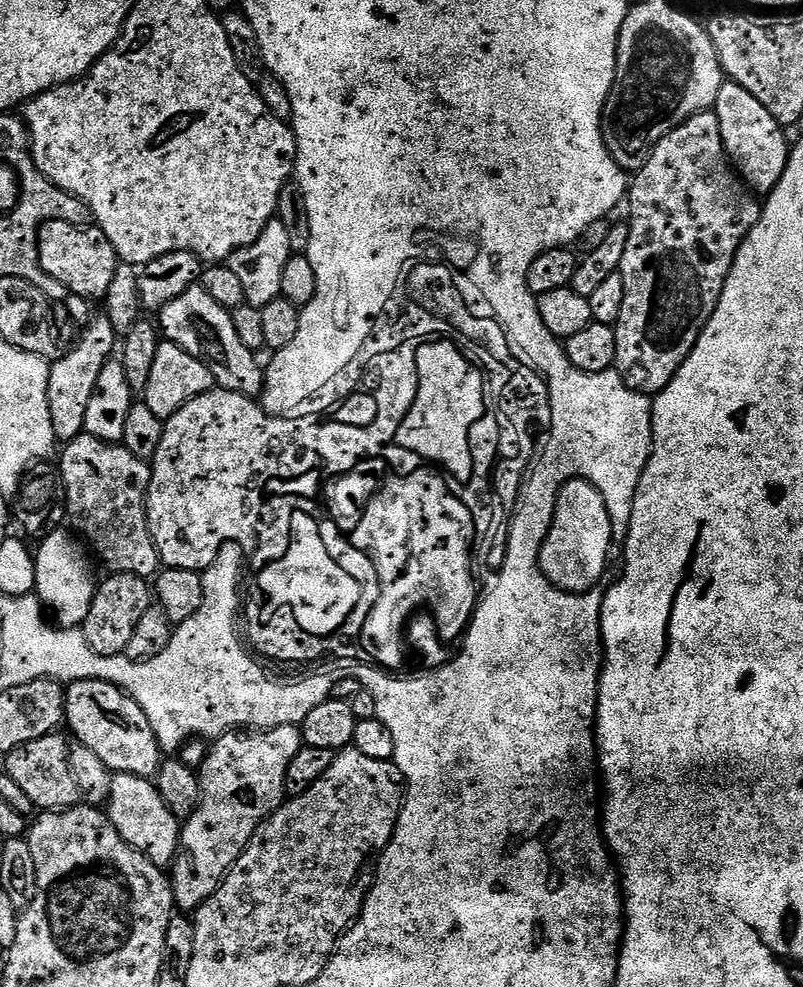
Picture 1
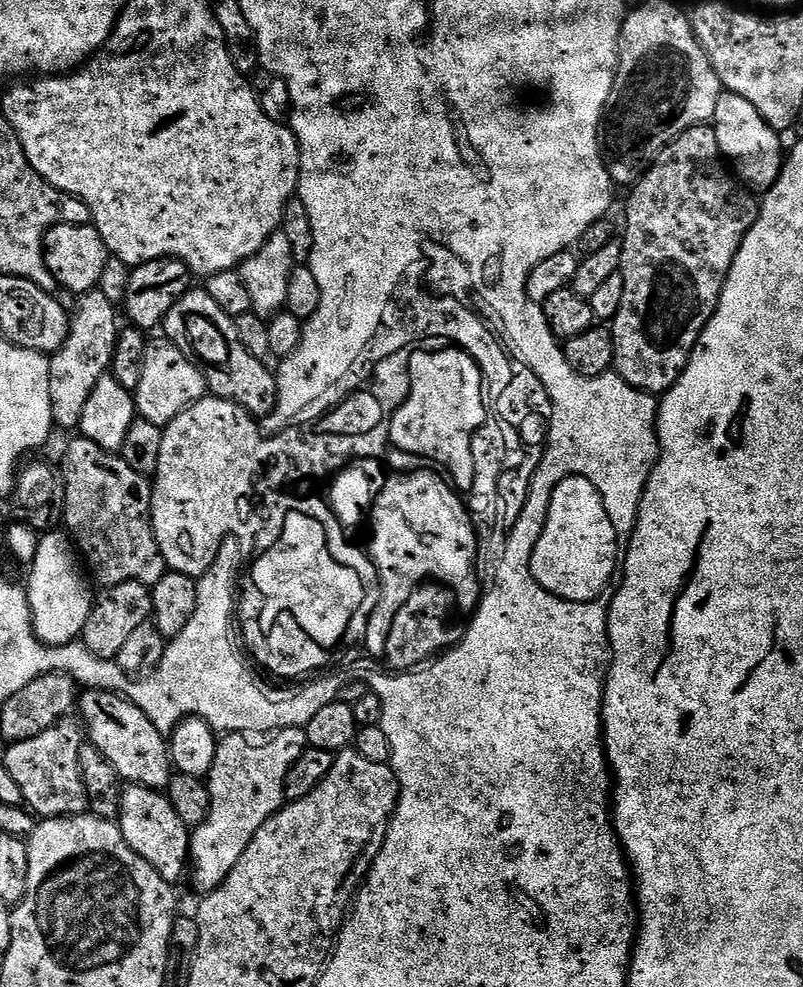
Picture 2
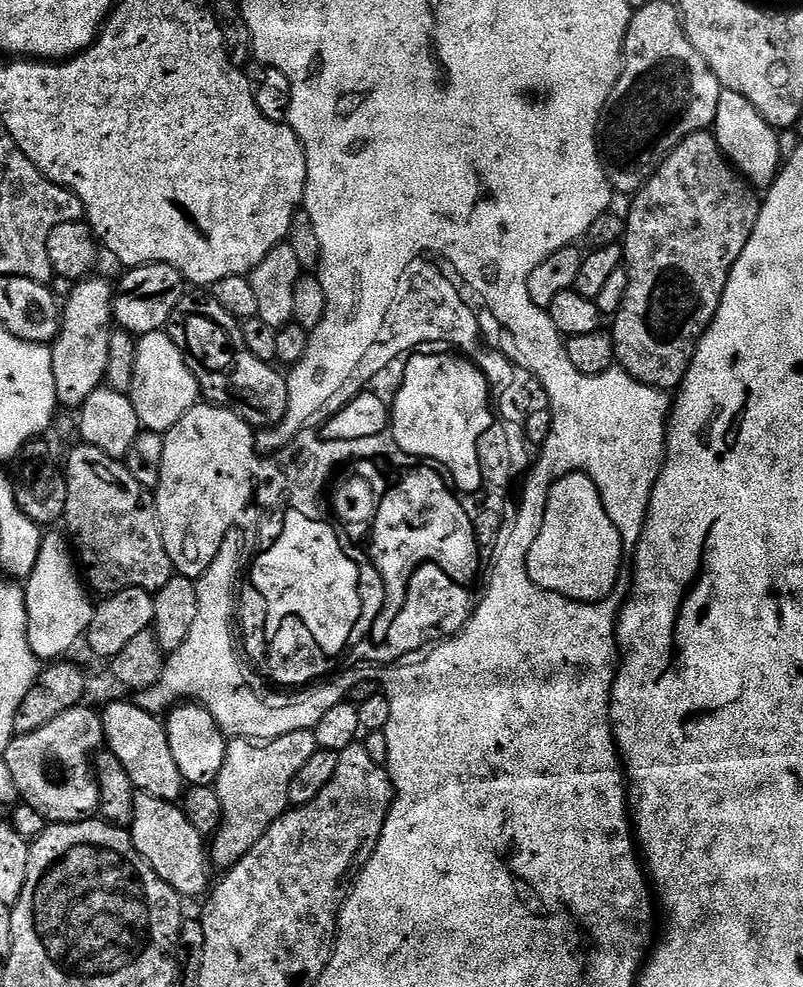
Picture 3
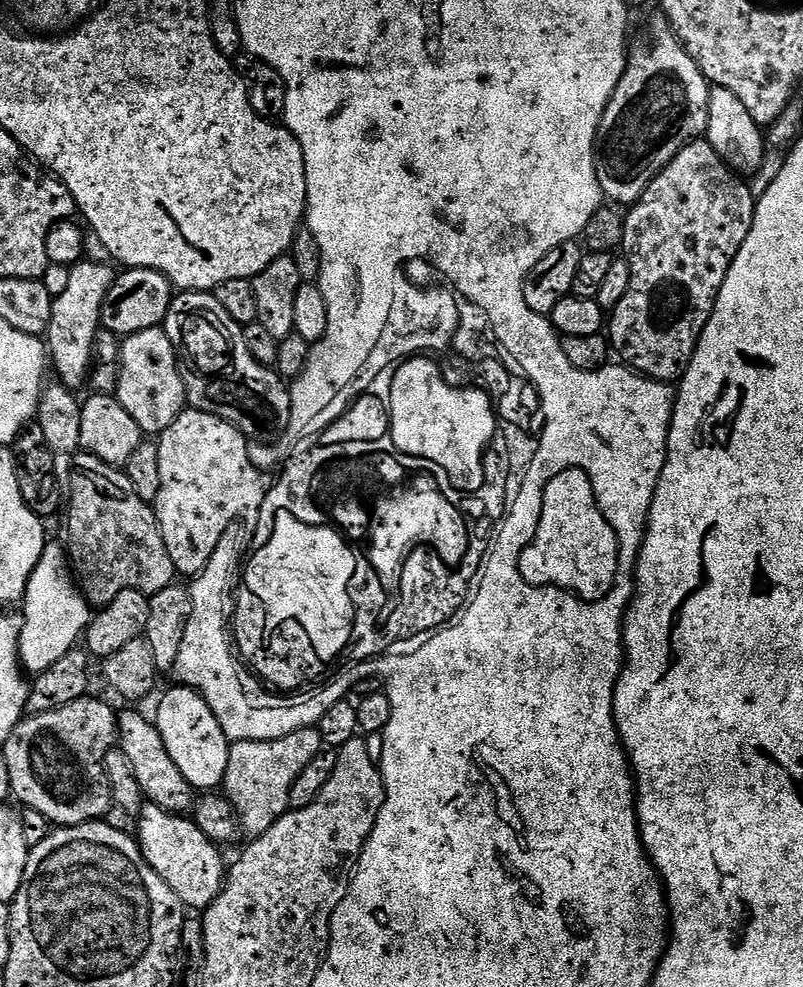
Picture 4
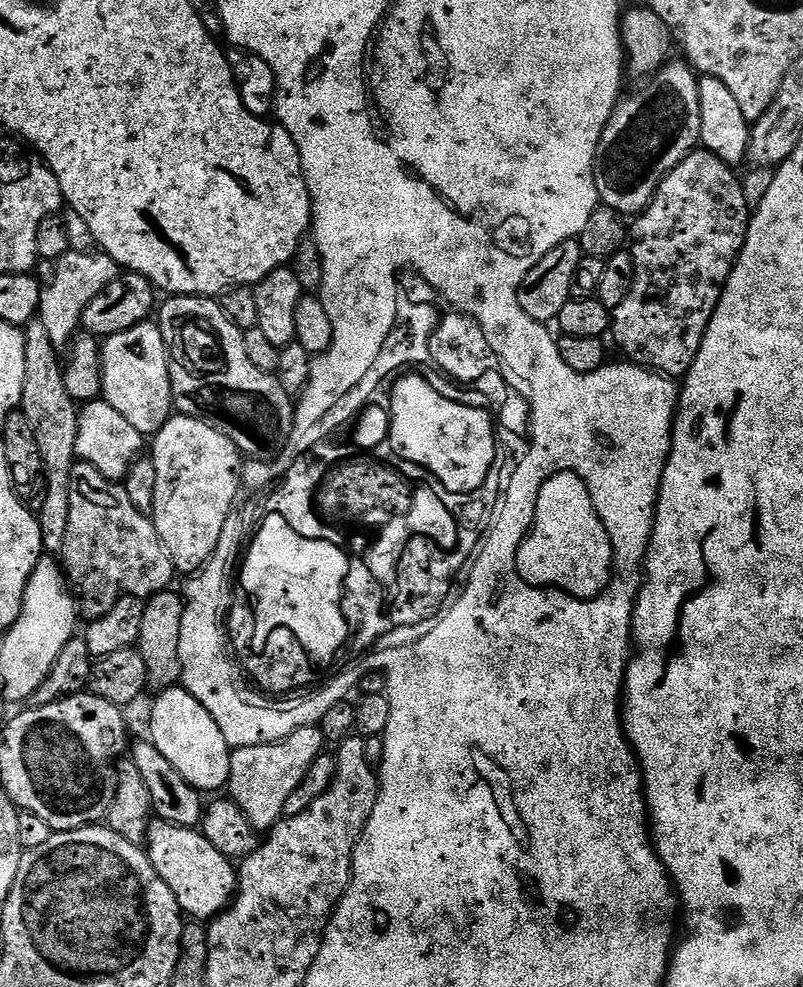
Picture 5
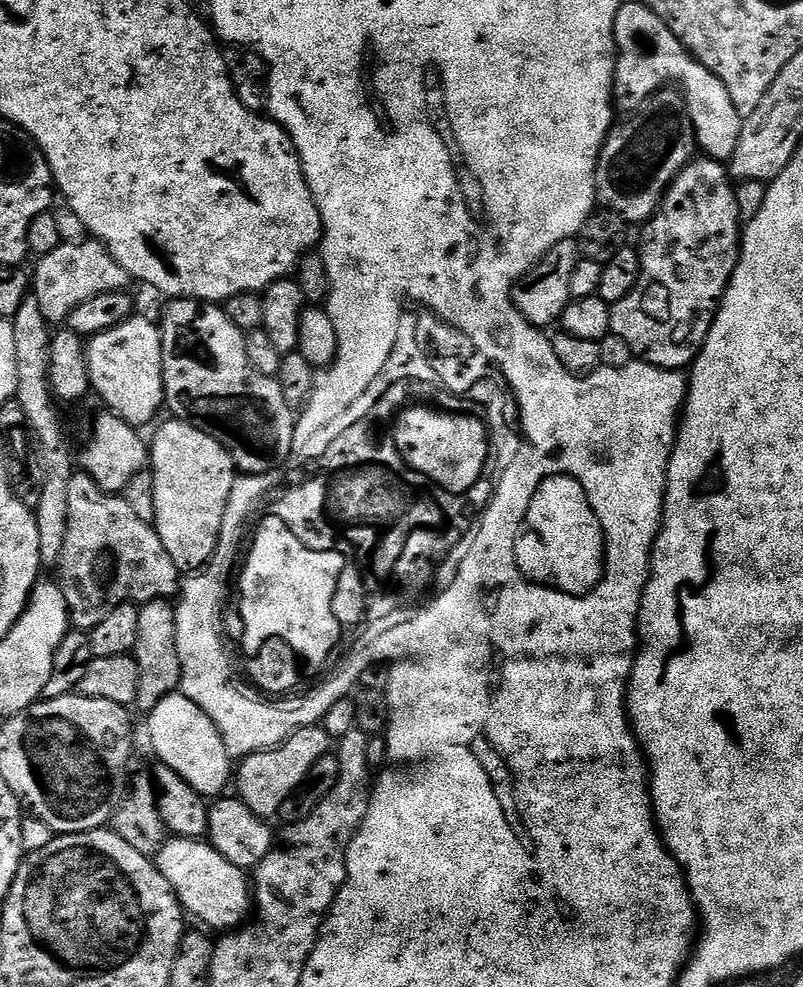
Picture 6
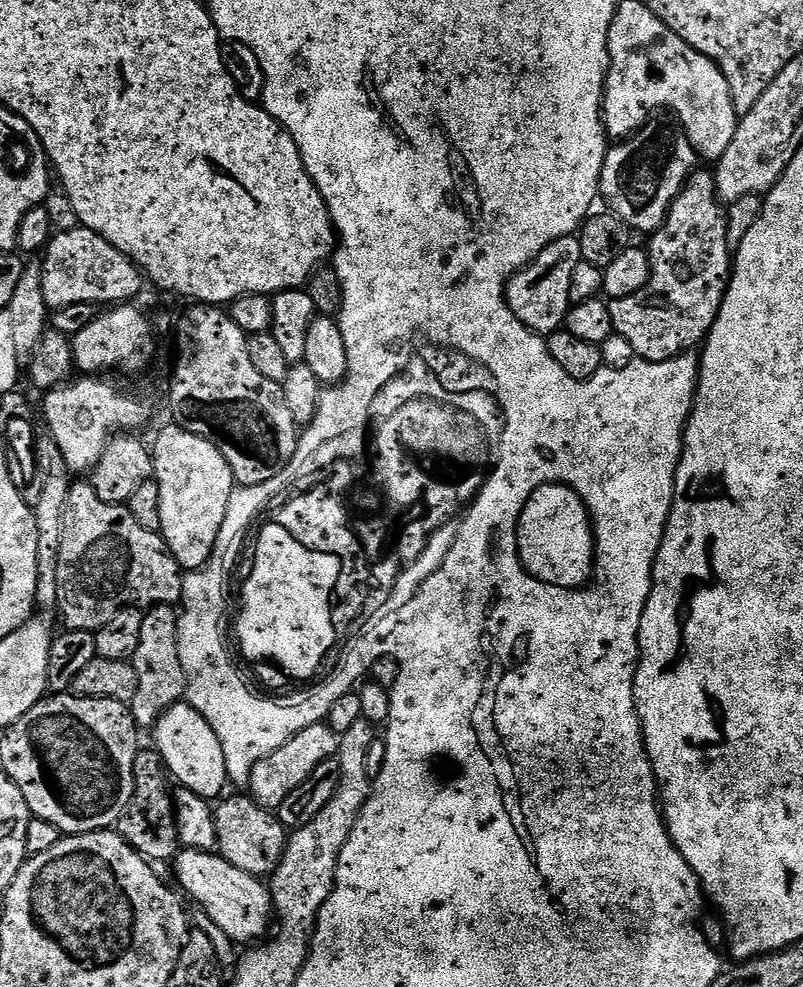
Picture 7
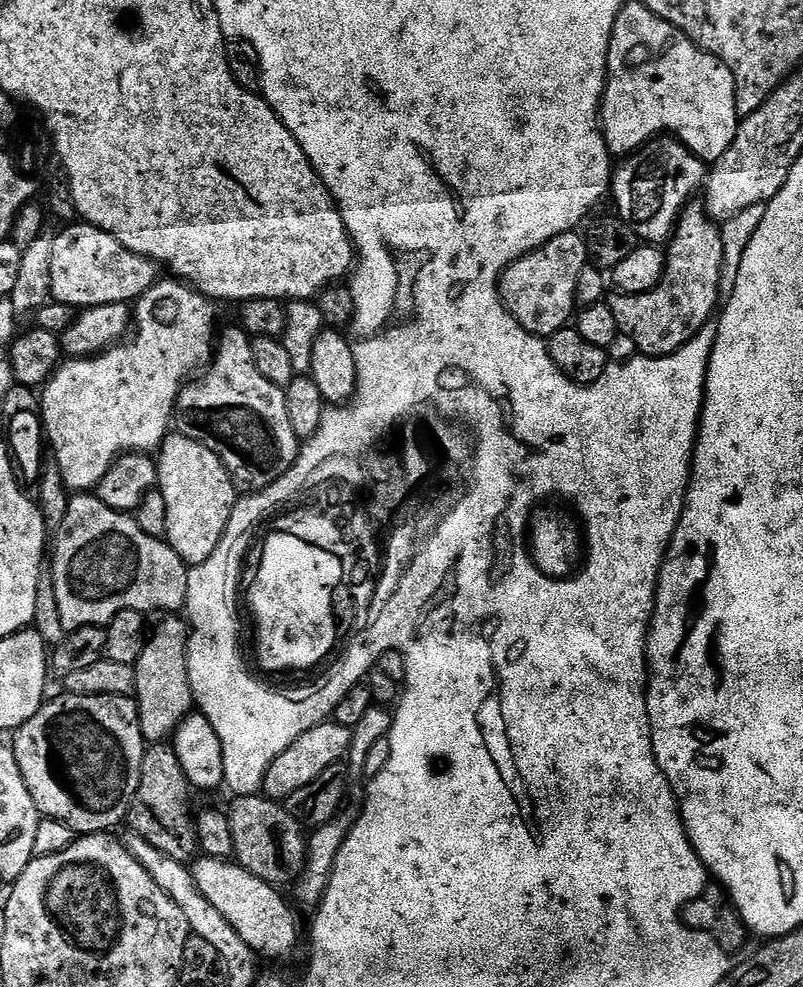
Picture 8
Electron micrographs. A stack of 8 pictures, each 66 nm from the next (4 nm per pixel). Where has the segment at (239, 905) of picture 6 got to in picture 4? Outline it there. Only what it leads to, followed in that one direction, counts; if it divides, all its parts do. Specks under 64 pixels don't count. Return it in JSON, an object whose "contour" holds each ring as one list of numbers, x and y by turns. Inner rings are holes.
{"contour":[[146,802,140,811,135,835,148,865,164,879,170,890,174,890,174,894,178,894,185,909,203,910,218,898,226,879,226,860,224,864,220,857,221,849,198,830,195,819,167,812,157,804]]}

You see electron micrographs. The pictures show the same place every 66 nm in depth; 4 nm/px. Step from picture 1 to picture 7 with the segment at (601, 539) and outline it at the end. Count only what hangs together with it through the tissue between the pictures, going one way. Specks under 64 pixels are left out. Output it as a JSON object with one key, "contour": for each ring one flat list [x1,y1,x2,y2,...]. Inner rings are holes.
{"contour":[[544,484,531,495,519,518,516,544,524,571,543,584,560,589,581,589,593,579,592,519,581,496,565,484]]}

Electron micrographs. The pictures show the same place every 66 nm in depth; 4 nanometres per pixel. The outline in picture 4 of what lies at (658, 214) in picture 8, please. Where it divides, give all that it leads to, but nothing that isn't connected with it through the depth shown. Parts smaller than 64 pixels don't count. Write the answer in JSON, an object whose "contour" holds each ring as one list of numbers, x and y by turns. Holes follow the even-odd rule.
{"contour":[[656,14,656,17,648,24,648,37,641,44,633,43,628,53,628,64,624,68,622,78,618,82,618,86,614,90,614,94,610,98,610,102,606,106,606,110,602,114,602,122,600,129,596,135,596,173,598,174,598,182,600,183,600,191,613,205,631,206,637,204,642,198,642,194,646,190,646,186,650,186,650,182,654,182,654,178,662,171,669,162,674,158,674,154,678,154,678,150,682,150,692,140,701,139,708,130,708,111,710,110,710,85,708,80,702,74,702,70,698,66,698,62,694,62,694,58,690,58,690,54,682,45,680,39,676,37,675,32,668,25,663,15]]}

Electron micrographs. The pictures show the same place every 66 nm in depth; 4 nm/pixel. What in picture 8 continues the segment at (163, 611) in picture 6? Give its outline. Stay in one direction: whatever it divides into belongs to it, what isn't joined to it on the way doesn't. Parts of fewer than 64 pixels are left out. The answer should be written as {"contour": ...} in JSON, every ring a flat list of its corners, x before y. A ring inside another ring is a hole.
{"contour":[[168,614,156,629,147,633,144,648,135,664,136,682,134,711,140,733,148,742,164,742,176,731,176,727,193,711,194,701,188,670,184,666,186,624,176,614]]}

